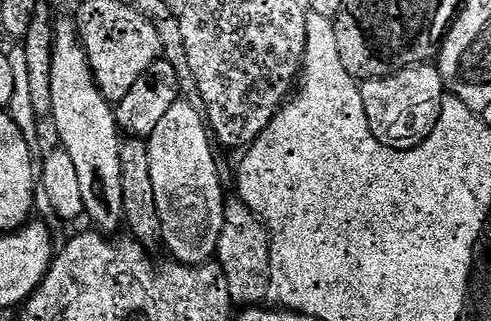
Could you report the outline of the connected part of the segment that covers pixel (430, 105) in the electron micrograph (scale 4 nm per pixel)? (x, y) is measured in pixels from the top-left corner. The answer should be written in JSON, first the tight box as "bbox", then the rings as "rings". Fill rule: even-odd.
{"bbox":[359,63,447,148],"rings":[[[436,63],[412,64],[390,76],[376,76],[359,84],[363,110],[371,126],[371,134],[389,148],[412,148],[431,134],[441,113],[441,103],[447,95],[445,79]]]}

